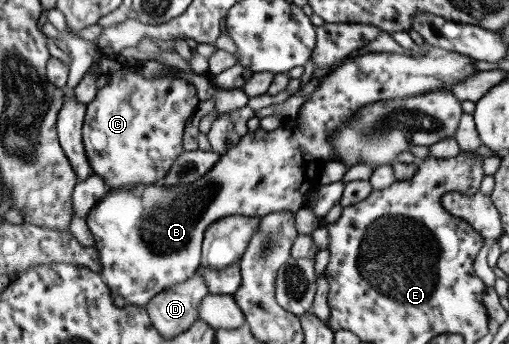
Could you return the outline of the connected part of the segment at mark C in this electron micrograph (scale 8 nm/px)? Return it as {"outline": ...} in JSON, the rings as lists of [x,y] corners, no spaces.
{"outline":[[[139,64],[126,65],[123,69],[118,71],[118,73],[109,74],[109,81],[96,91],[96,95],[92,98],[90,103],[86,105],[86,112],[84,113],[85,121],[81,127],[81,139],[82,145],[84,147],[84,153],[86,155],[86,161],[90,165],[93,173],[104,180],[104,184],[108,185],[109,189],[112,188],[122,188],[135,186],[136,184],[142,184],[143,186],[150,183],[156,183],[162,178],[162,175],[170,169],[172,162],[176,159],[177,155],[183,152],[182,147],[182,134],[184,131],[184,126],[186,125],[187,119],[190,118],[198,110],[198,97],[196,95],[196,88],[192,83],[188,83],[185,80],[180,79],[173,75],[164,75],[162,77],[153,79],[143,79],[139,73],[137,73],[137,68]]]}

